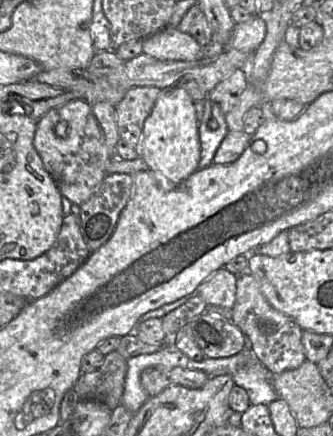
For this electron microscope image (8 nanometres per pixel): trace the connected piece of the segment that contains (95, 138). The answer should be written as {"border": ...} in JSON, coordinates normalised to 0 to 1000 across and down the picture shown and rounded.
{"border":[[[222,227],[147,252],[111,280],[99,330],[180,443],[216,468],[243,472],[264,461],[321,401],[330,365],[312,314],[276,241],[249,227]]]}

